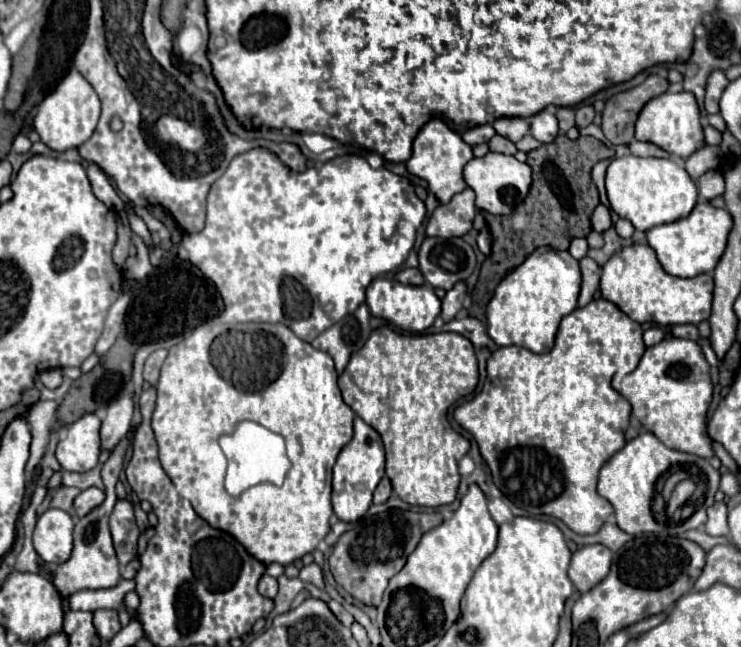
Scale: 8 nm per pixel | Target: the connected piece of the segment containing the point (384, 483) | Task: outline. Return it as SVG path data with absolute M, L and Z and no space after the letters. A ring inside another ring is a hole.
M381 479L379 481L379 485L377 485L377 489L375 489L375 495L373 495L373 503L385 503L387 499L389 499L389 495L391 495L391 483L387 481L387 479Z

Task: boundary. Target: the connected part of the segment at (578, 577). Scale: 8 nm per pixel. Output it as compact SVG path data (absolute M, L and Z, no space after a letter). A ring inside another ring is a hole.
M587 545L573 553L569 577L579 593L587 593L603 581L611 567L611 551L605 545Z

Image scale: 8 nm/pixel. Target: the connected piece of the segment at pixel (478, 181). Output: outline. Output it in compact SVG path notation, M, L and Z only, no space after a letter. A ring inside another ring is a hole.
M487 153L485 157L471 159L463 169L465 183L477 195L477 209L487 211L491 215L509 215L513 209L525 199L531 185L531 167L527 163L519 163L515 157L501 153Z

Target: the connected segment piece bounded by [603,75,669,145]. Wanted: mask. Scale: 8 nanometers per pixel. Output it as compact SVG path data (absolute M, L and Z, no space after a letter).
M649 75L641 85L627 91L627 95L613 95L603 109L603 133L613 145L627 145L635 133L635 121L647 101L665 93L669 81L659 75Z

